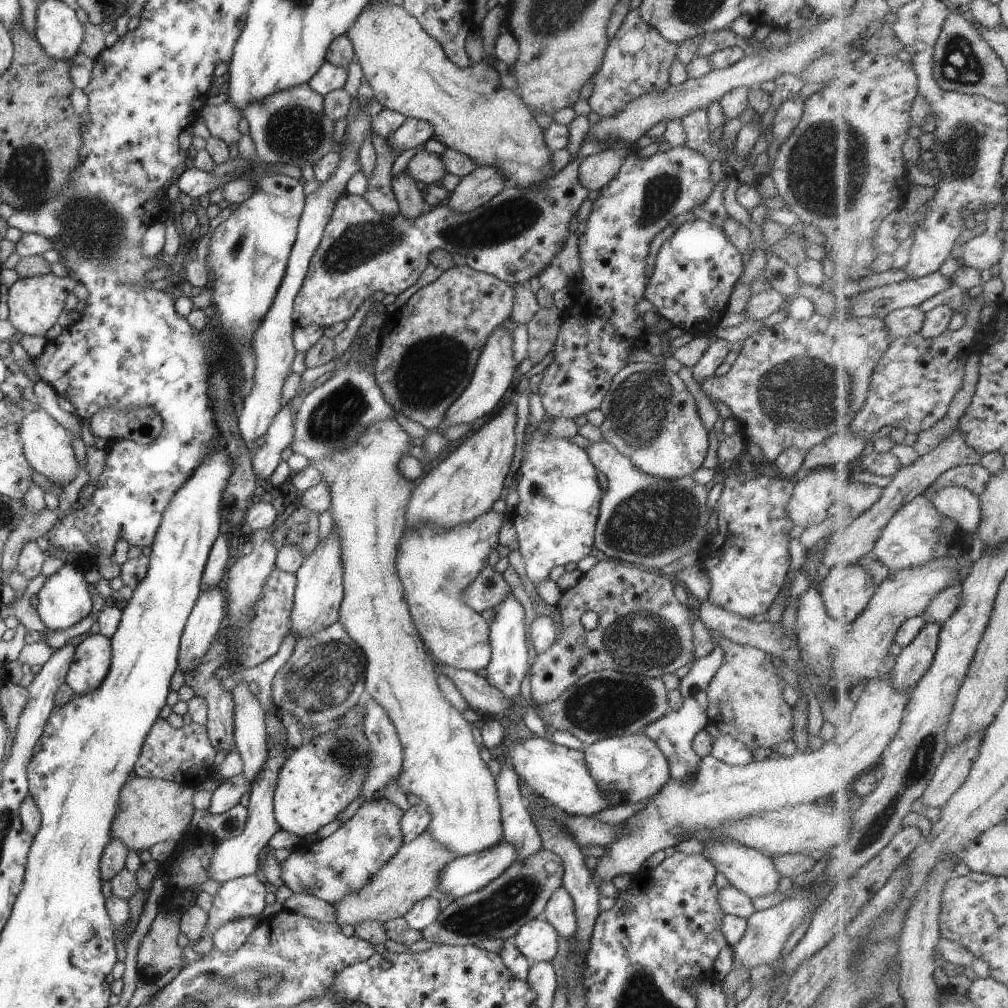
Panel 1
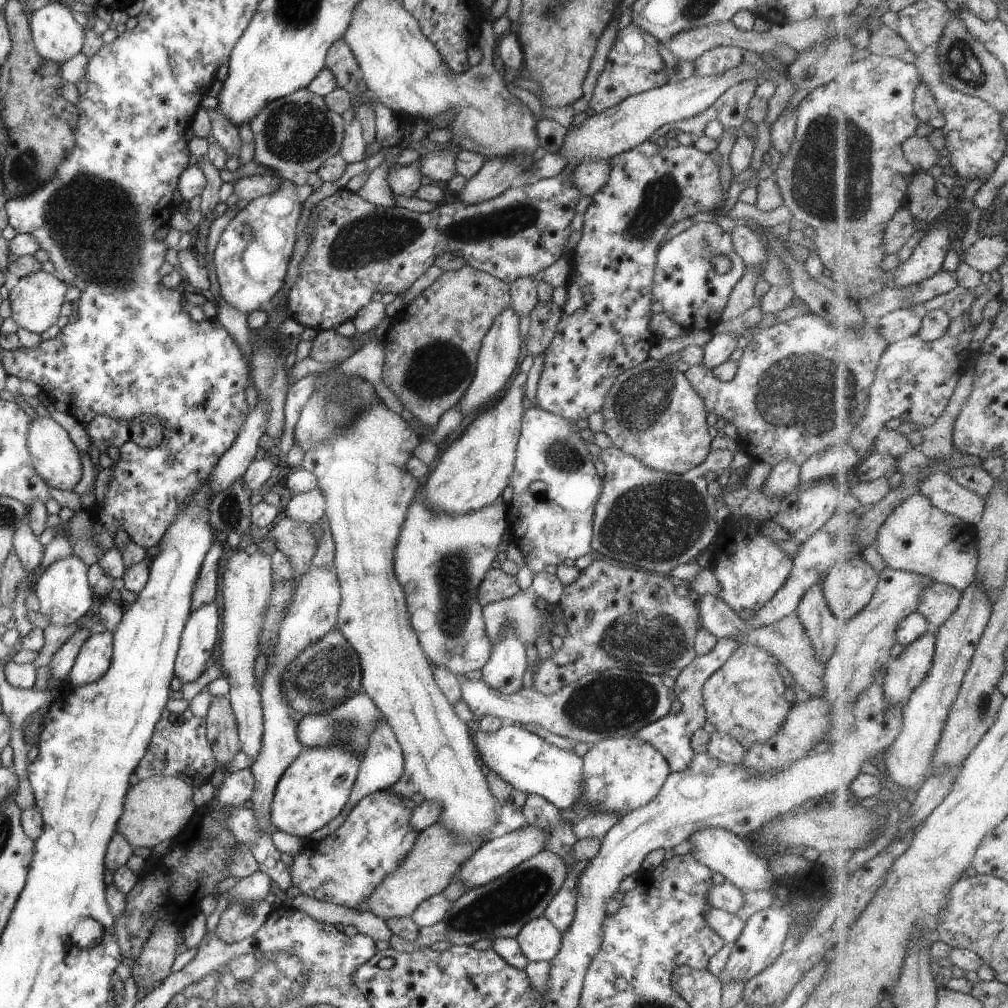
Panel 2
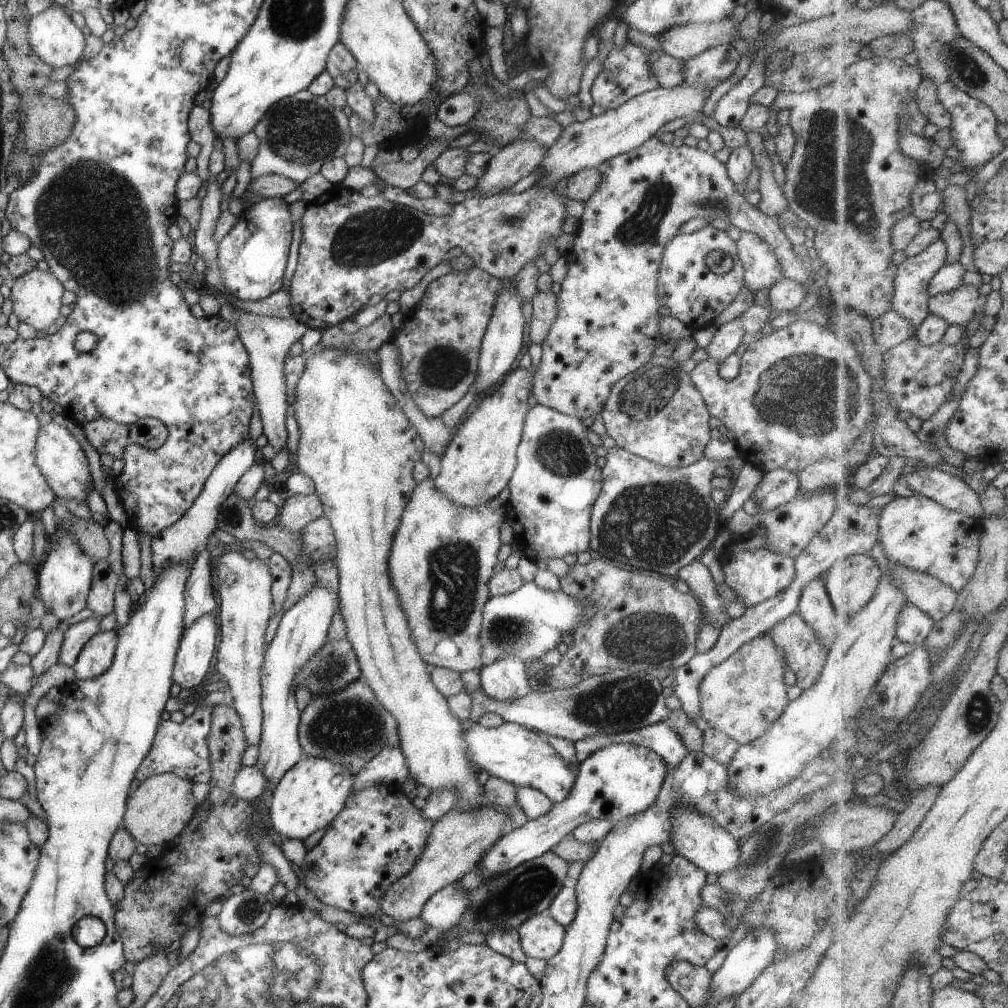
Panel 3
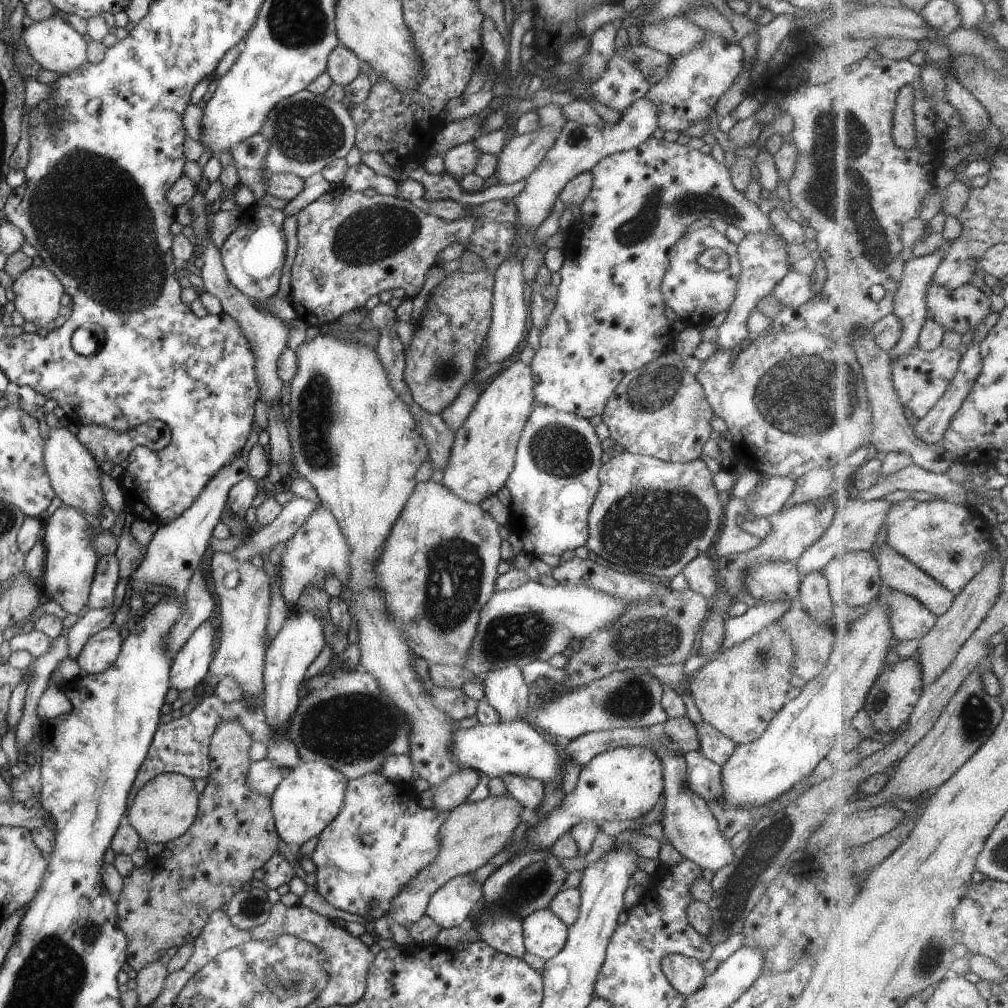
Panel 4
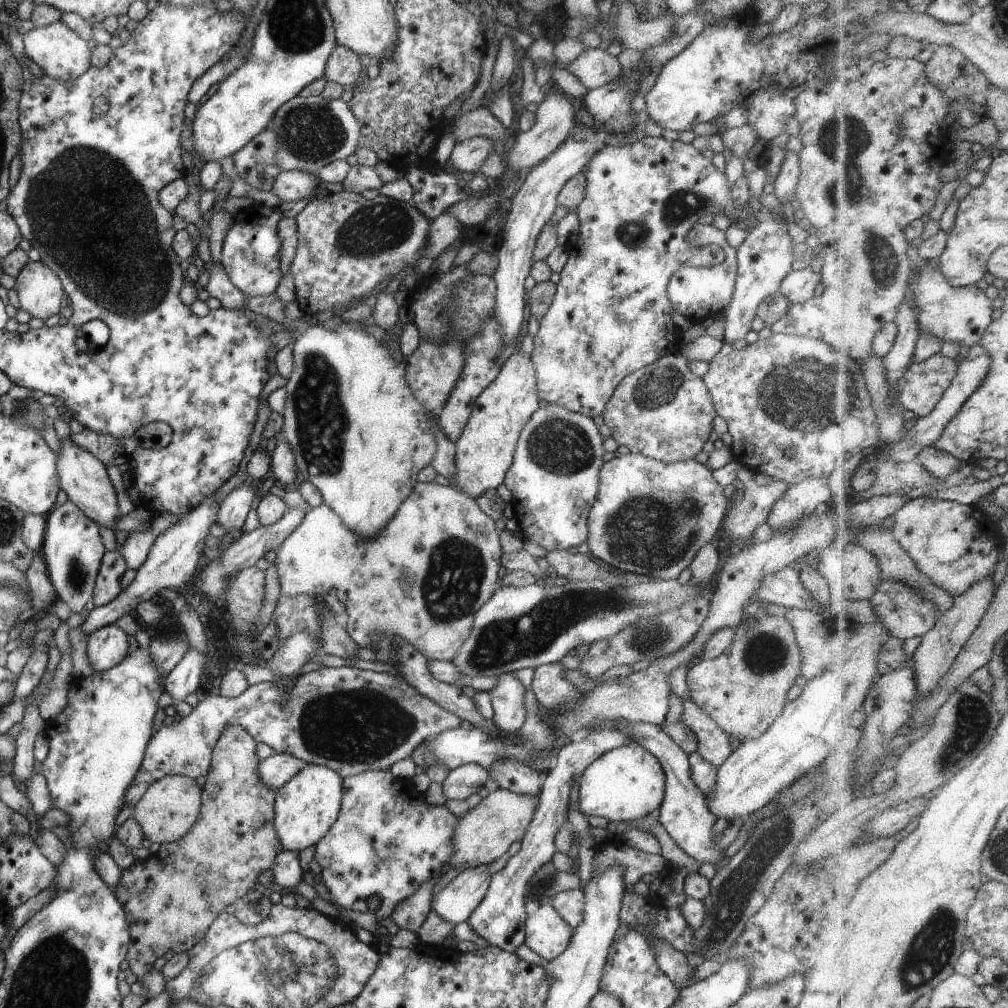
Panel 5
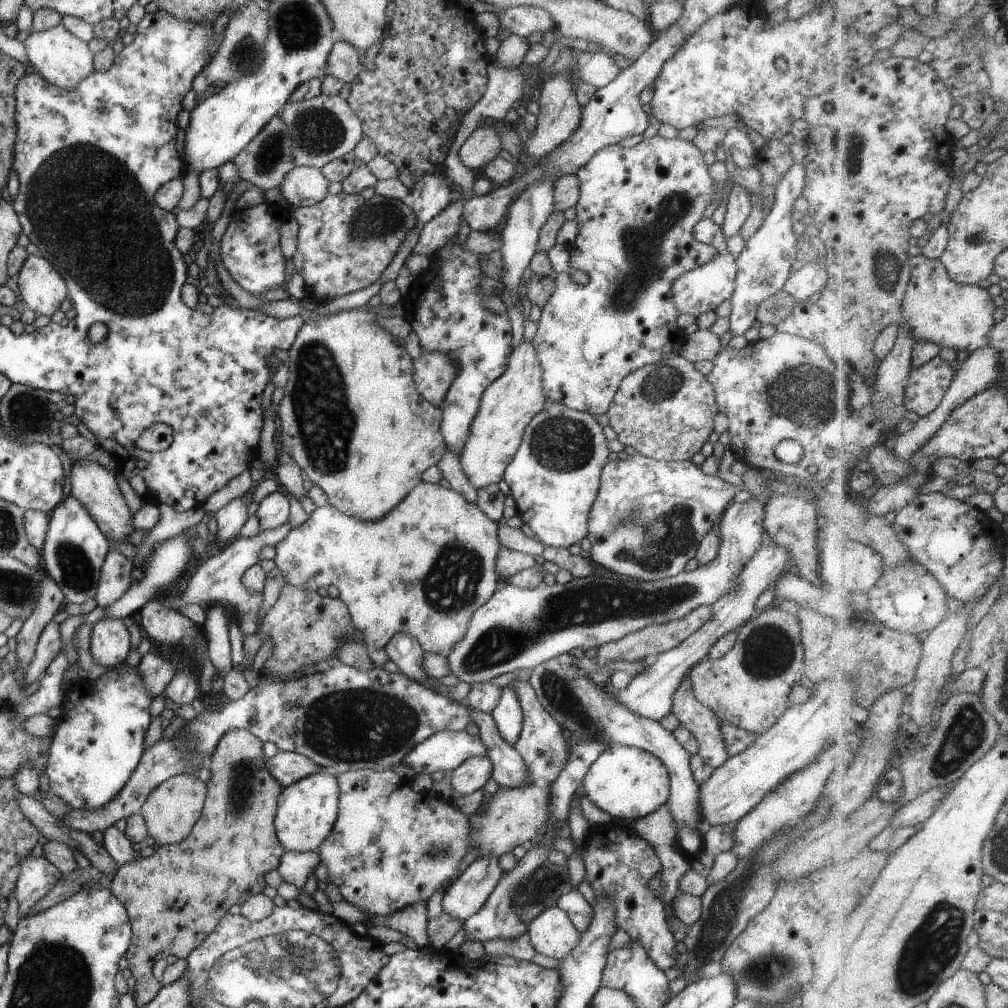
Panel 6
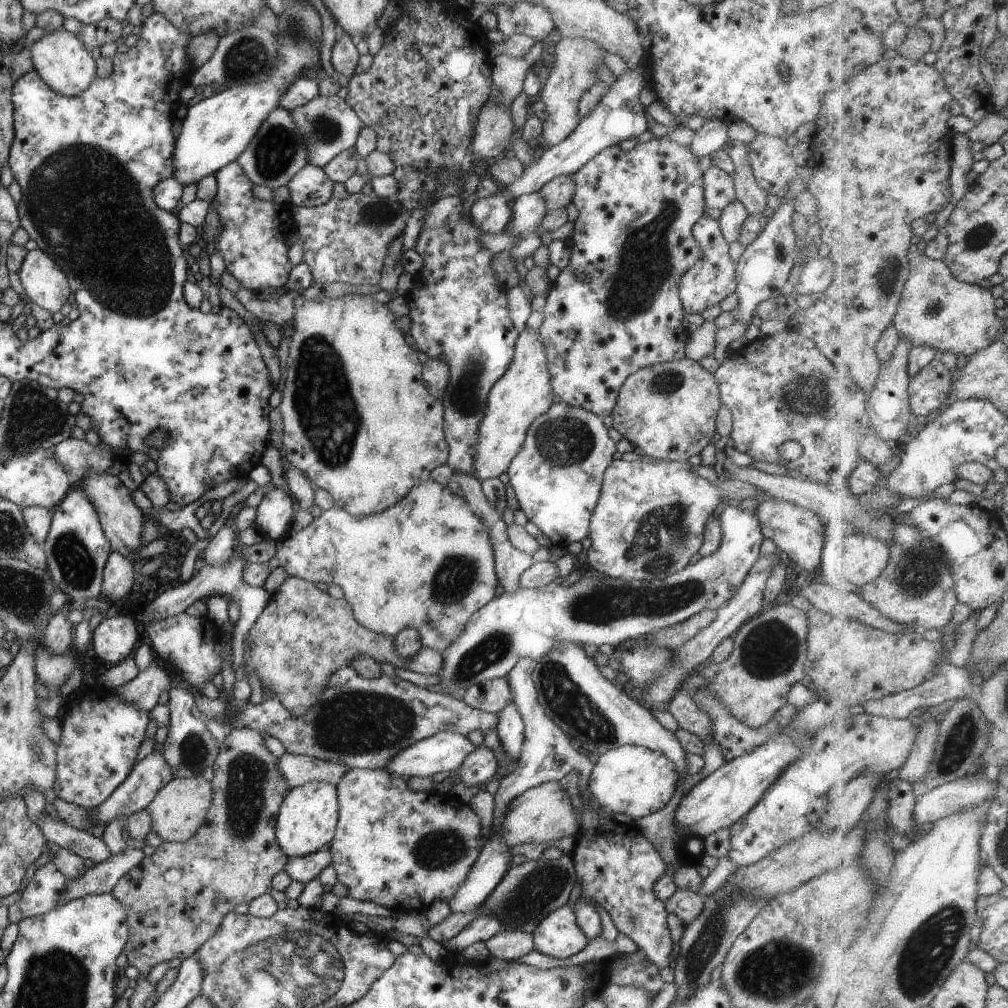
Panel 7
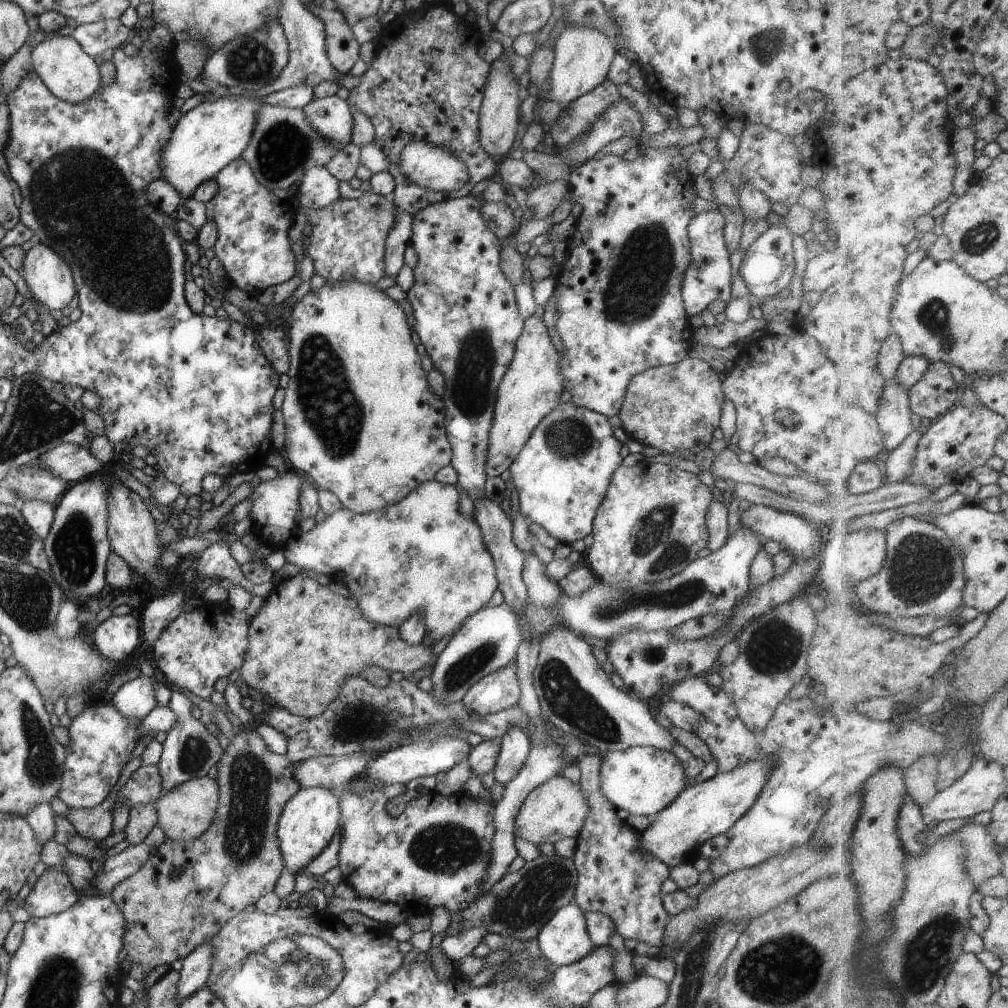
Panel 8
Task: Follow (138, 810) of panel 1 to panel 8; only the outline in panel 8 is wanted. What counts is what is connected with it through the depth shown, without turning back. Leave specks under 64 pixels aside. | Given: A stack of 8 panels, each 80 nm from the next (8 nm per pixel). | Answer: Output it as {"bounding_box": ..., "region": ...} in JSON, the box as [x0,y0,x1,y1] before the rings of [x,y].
{"bounding_box":[154,777,218,842],"region":[[[195,777],[181,784],[178,784],[174,789],[167,791],[155,800],[154,807],[156,812],[156,826],[158,826],[165,837],[171,841],[182,842],[195,840],[209,826],[216,811],[218,801],[218,786],[215,779],[207,777]]]}

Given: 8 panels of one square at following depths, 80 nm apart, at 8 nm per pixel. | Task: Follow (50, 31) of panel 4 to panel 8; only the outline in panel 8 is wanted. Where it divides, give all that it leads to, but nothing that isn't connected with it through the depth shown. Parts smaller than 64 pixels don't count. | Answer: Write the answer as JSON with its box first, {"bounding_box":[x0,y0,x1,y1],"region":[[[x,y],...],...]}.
{"bounding_box":[31,36,100,103],"region":[[[55,36],[44,38],[33,46],[31,54],[32,70],[43,81],[49,92],[61,100],[73,103],[81,102],[91,96],[100,86],[100,74],[93,57],[83,52],[81,45],[73,37]]]}

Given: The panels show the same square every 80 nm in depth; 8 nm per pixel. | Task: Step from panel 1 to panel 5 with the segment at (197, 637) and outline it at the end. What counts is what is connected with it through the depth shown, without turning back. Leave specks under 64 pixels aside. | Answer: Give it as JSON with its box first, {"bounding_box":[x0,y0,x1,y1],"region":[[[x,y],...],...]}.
{"bounding_box":[162,647,205,703],"region":[[[188,647],[181,660],[170,670],[162,680],[162,688],[171,696],[174,703],[183,701],[185,696],[195,692],[200,686],[201,674],[205,672],[203,654]]]}

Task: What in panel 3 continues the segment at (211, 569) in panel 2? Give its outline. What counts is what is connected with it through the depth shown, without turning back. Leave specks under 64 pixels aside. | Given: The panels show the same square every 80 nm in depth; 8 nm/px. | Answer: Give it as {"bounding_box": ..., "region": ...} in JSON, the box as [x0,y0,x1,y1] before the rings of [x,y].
{"bounding_box":[181,547,215,630],"region":[[[210,547],[203,549],[192,562],[188,579],[184,586],[184,615],[181,621],[185,630],[197,617],[213,613],[215,598],[211,588]]]}

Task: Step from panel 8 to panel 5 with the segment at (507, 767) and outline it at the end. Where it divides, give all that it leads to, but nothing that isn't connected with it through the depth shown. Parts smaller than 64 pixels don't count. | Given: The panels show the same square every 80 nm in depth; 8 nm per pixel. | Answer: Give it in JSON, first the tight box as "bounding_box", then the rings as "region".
{"bounding_box":[489,672,525,735],"region":[[[511,672],[498,676],[497,684],[489,691],[493,711],[492,722],[505,735],[515,735],[525,718],[525,688],[511,676]]]}

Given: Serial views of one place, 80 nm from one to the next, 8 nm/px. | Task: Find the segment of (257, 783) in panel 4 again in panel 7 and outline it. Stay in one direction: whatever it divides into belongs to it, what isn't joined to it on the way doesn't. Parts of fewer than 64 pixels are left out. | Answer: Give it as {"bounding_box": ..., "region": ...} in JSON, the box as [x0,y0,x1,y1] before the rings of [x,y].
{"bounding_box":[276,752,350,787],"region":[[[285,752],[278,757],[276,765],[289,787],[300,787],[311,781],[325,781],[336,786],[342,775],[350,769],[343,763]]]}

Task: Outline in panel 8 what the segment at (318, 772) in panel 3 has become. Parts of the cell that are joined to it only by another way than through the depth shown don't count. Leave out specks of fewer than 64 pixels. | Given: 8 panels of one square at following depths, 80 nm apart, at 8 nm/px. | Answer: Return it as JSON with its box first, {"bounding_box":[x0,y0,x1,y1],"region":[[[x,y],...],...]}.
{"bounding_box":[276,787,340,876],"region":[[[299,787],[283,805],[276,826],[278,847],[284,870],[297,876],[297,871],[307,866],[331,840],[339,828],[340,804],[337,794],[321,787]]]}

